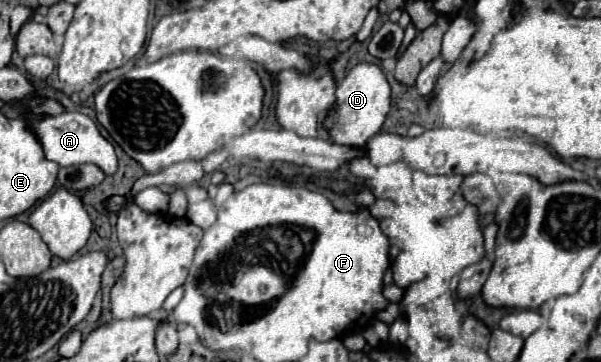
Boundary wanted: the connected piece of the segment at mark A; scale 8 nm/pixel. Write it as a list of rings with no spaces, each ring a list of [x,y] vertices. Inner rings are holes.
[[[63,112],[59,116],[47,116],[41,120],[29,122],[29,130],[39,138],[45,158],[57,162],[59,166],[73,164],[97,164],[105,174],[113,174],[117,170],[117,156],[113,146],[99,134],[95,122],[81,112]]]

